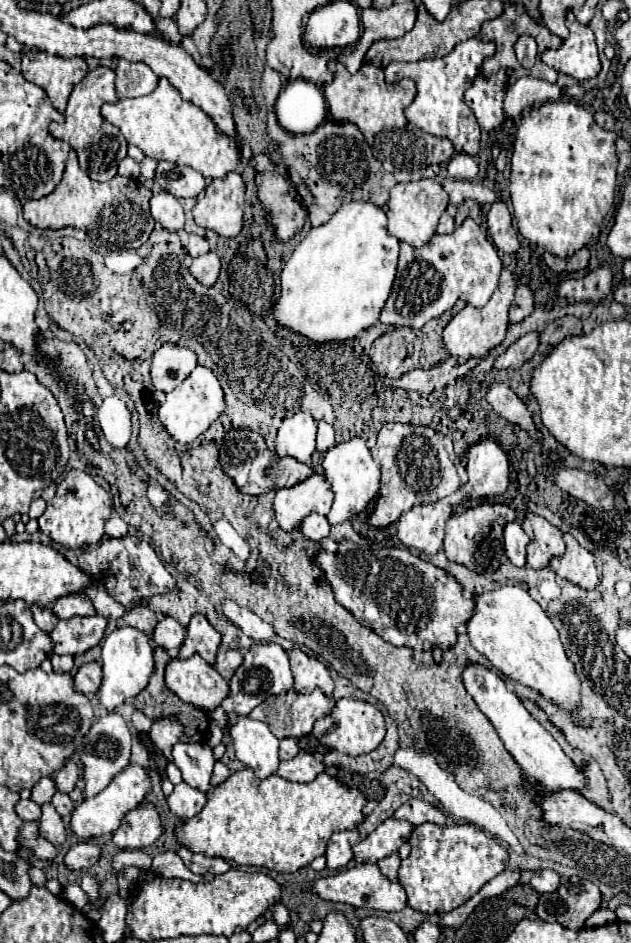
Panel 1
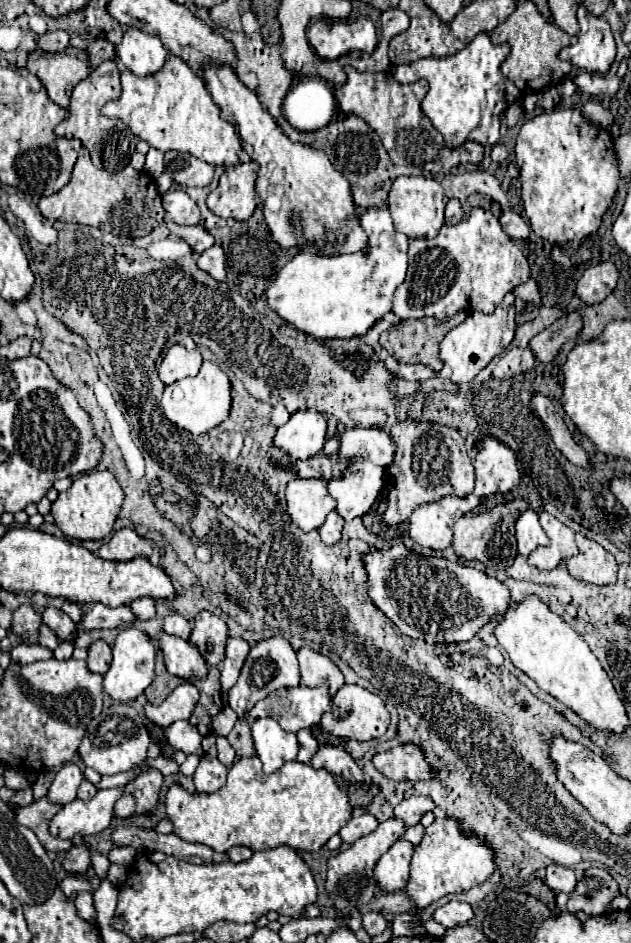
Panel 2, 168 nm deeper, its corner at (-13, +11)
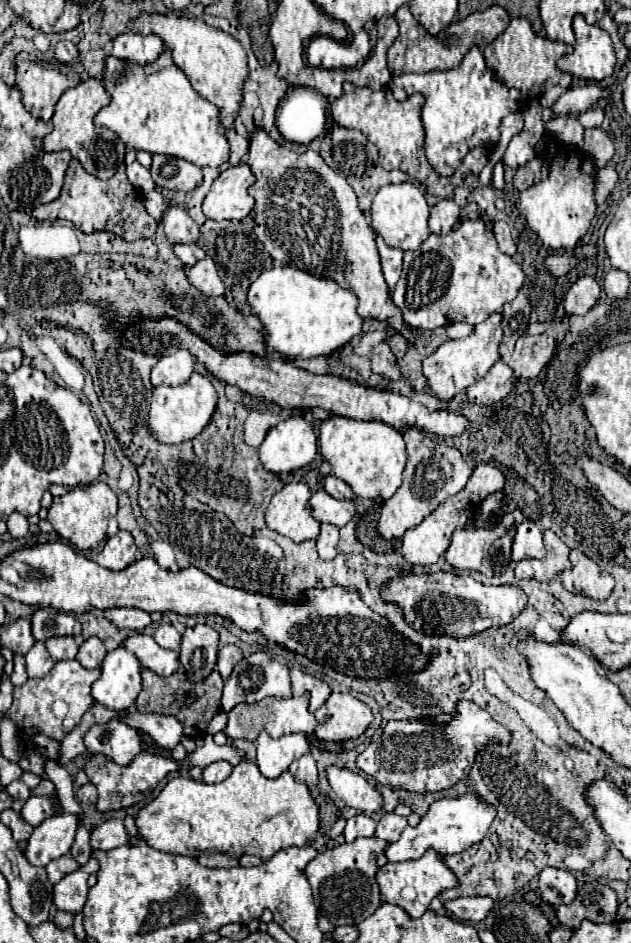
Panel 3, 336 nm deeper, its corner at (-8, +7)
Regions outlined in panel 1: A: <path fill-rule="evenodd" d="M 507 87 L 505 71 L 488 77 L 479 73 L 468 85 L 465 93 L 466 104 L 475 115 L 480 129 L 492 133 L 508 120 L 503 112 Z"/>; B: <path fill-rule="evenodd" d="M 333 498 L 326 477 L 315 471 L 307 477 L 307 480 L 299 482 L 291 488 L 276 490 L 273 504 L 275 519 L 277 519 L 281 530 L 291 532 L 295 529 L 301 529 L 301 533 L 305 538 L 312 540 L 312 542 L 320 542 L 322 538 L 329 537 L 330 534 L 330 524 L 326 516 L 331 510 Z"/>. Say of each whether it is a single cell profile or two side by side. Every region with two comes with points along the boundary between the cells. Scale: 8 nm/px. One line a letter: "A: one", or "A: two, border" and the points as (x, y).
A: one
B: two, border (325, 516), (311, 512), (302, 521), (300, 528)

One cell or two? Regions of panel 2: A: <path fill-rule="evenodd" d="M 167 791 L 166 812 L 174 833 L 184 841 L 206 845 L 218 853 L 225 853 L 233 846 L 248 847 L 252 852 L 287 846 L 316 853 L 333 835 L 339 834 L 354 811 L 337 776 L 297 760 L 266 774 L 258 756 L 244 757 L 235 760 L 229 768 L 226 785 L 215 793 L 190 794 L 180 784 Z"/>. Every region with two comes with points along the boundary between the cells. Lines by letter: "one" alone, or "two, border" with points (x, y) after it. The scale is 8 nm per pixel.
A: one

